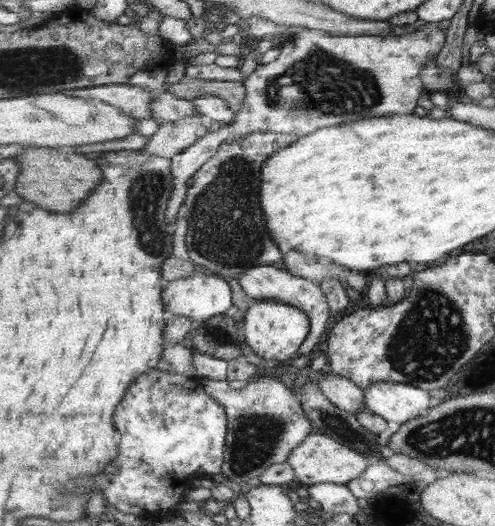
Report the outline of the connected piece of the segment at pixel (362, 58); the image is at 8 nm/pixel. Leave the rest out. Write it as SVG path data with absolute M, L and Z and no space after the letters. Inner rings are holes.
M427 22L423 28L410 34L390 34L384 37L377 35L333 36L318 29L304 29L297 35L290 36L280 47L281 54L273 62L266 65L260 64L245 79L246 99L244 107L235 114L235 119L223 128L207 133L194 145L171 159L175 182L173 198L170 199L167 210L170 225L175 227L176 215L186 205L189 187L185 181L200 171L201 167L218 153L223 143L238 139L239 135L272 131L307 136L323 127L341 126L361 119L414 113L420 97L424 95L424 92L429 92L420 79L423 67L430 61L436 60L444 43L446 43L446 32L440 29L438 22Z

